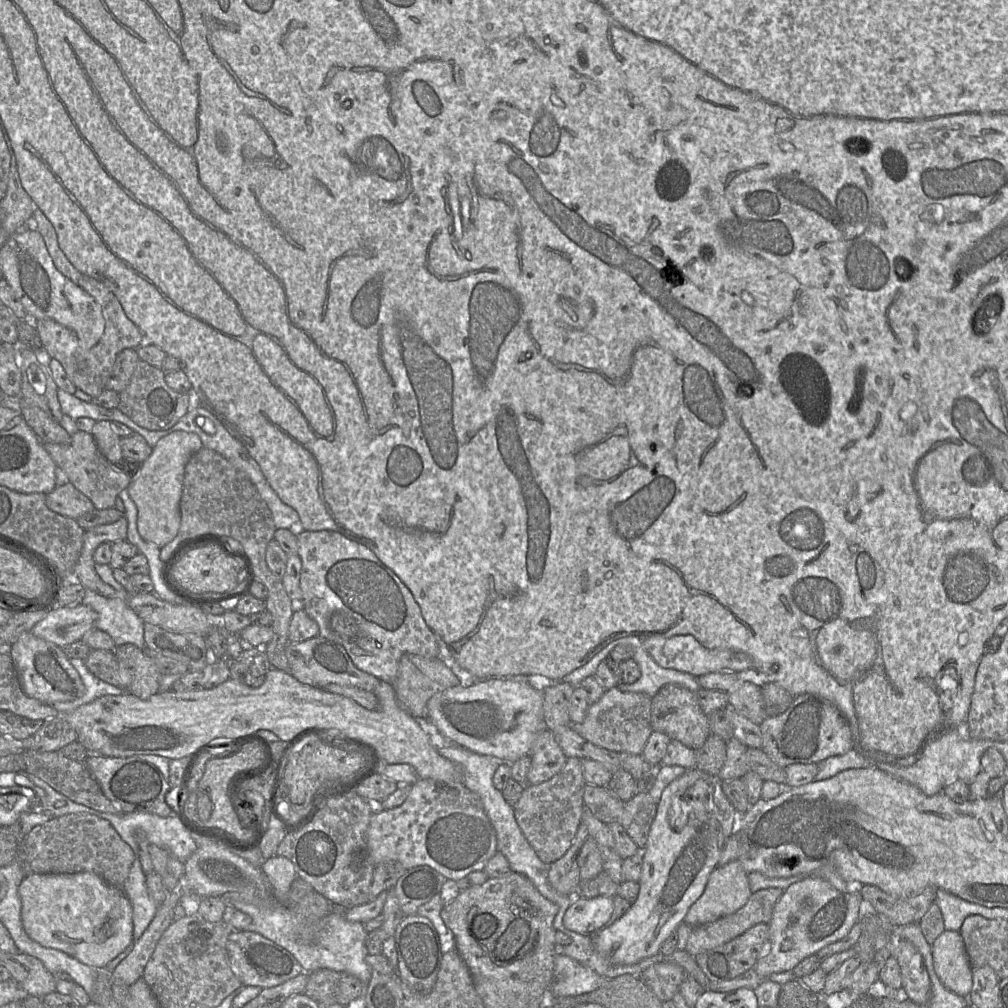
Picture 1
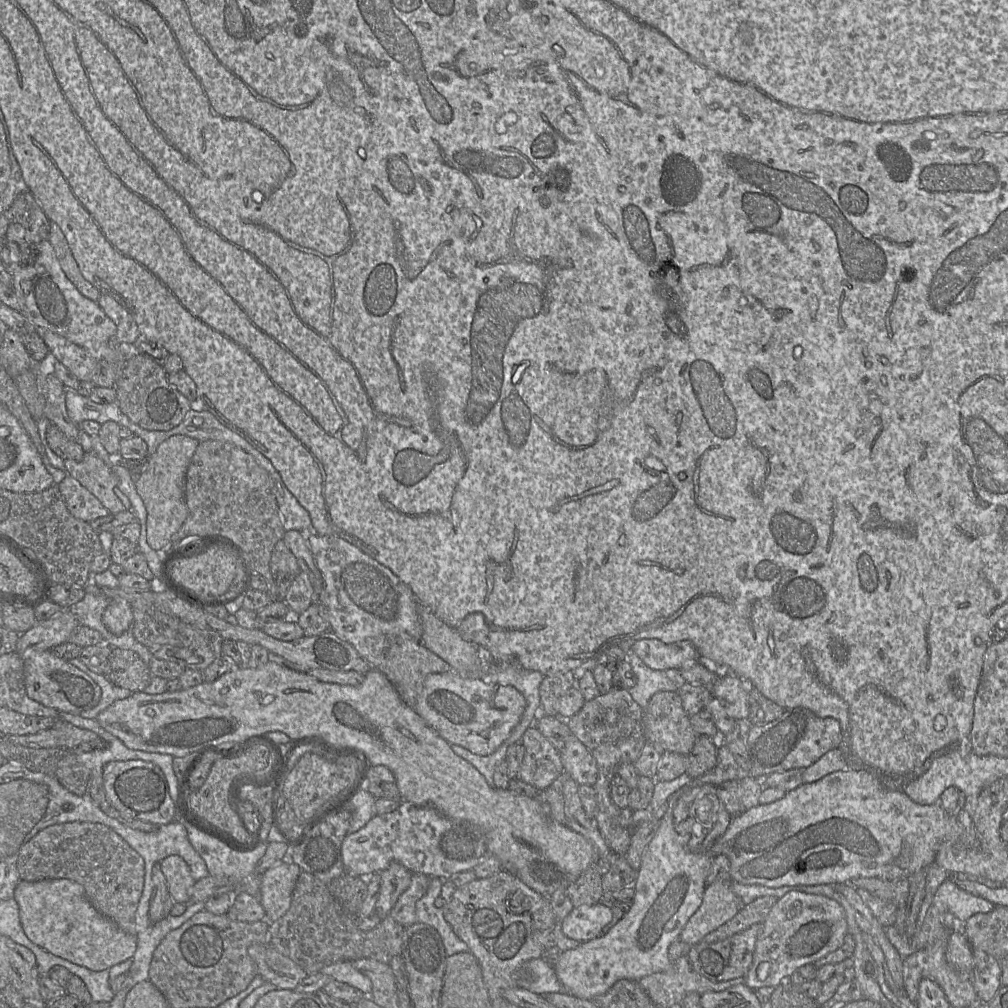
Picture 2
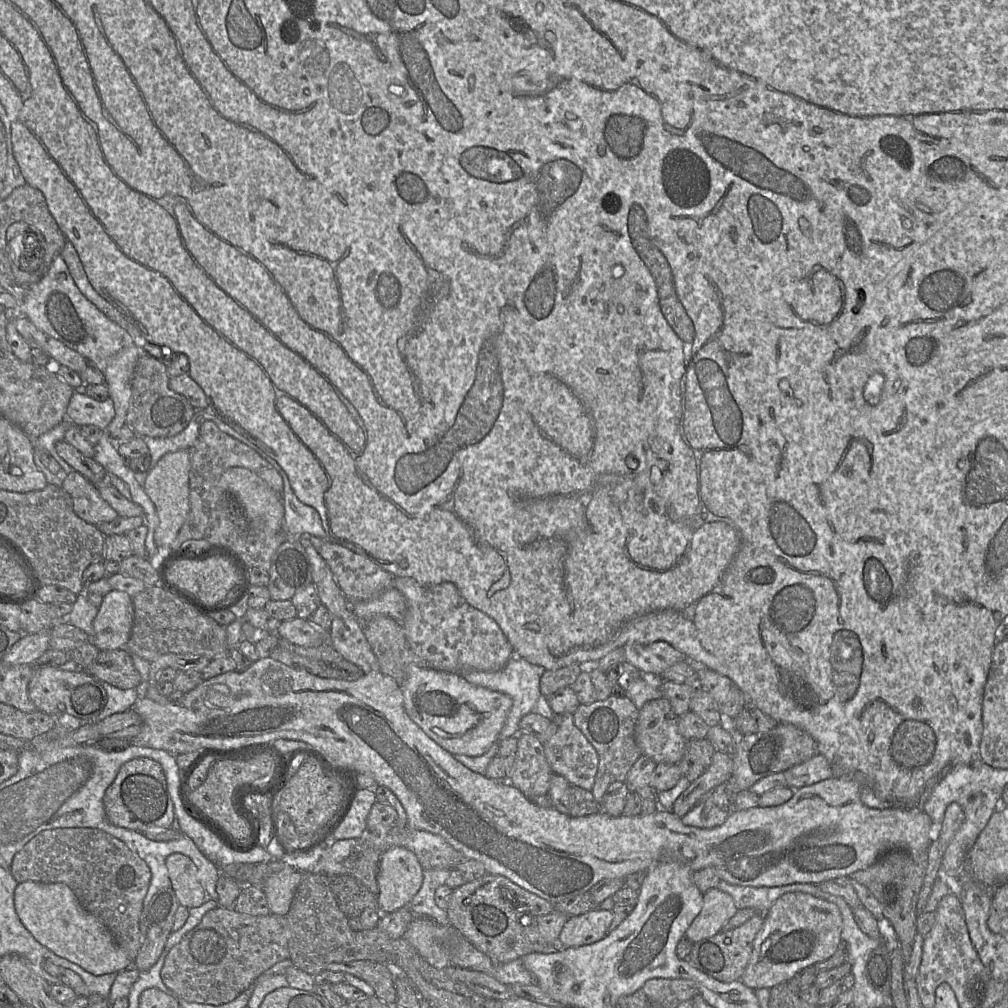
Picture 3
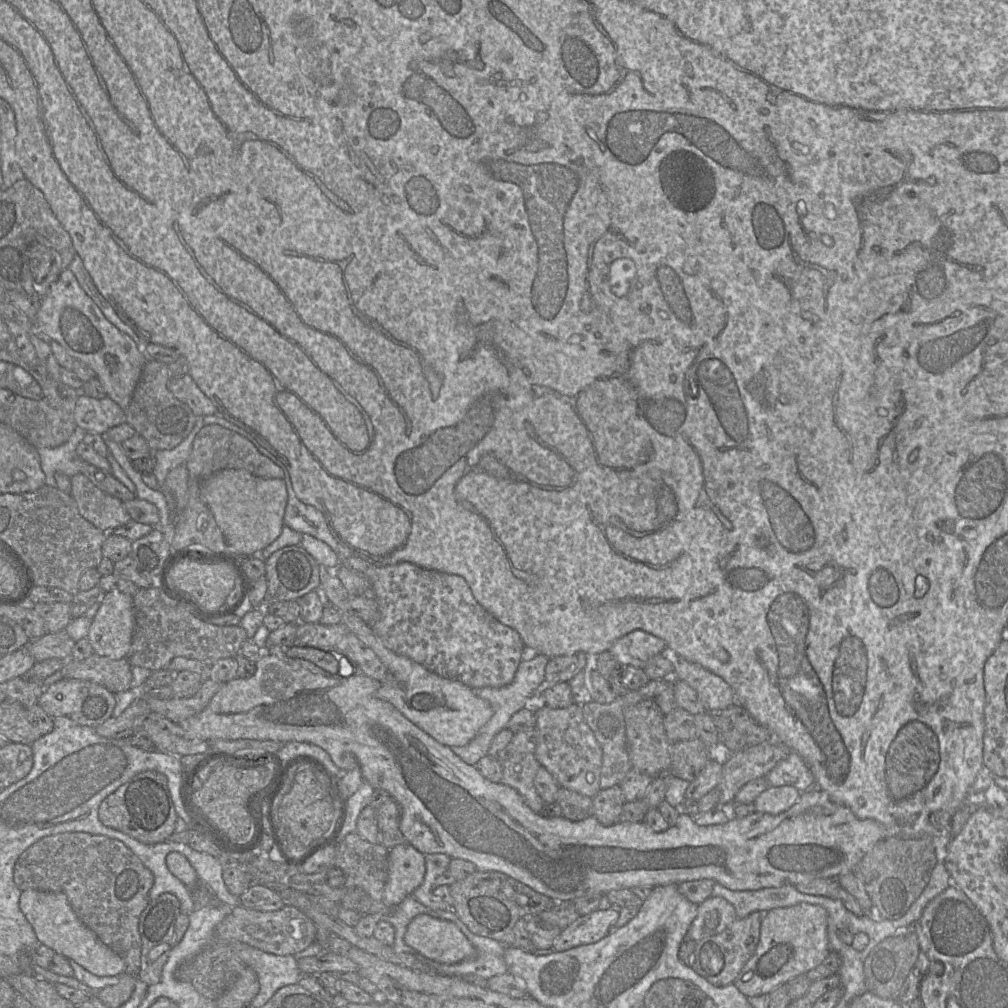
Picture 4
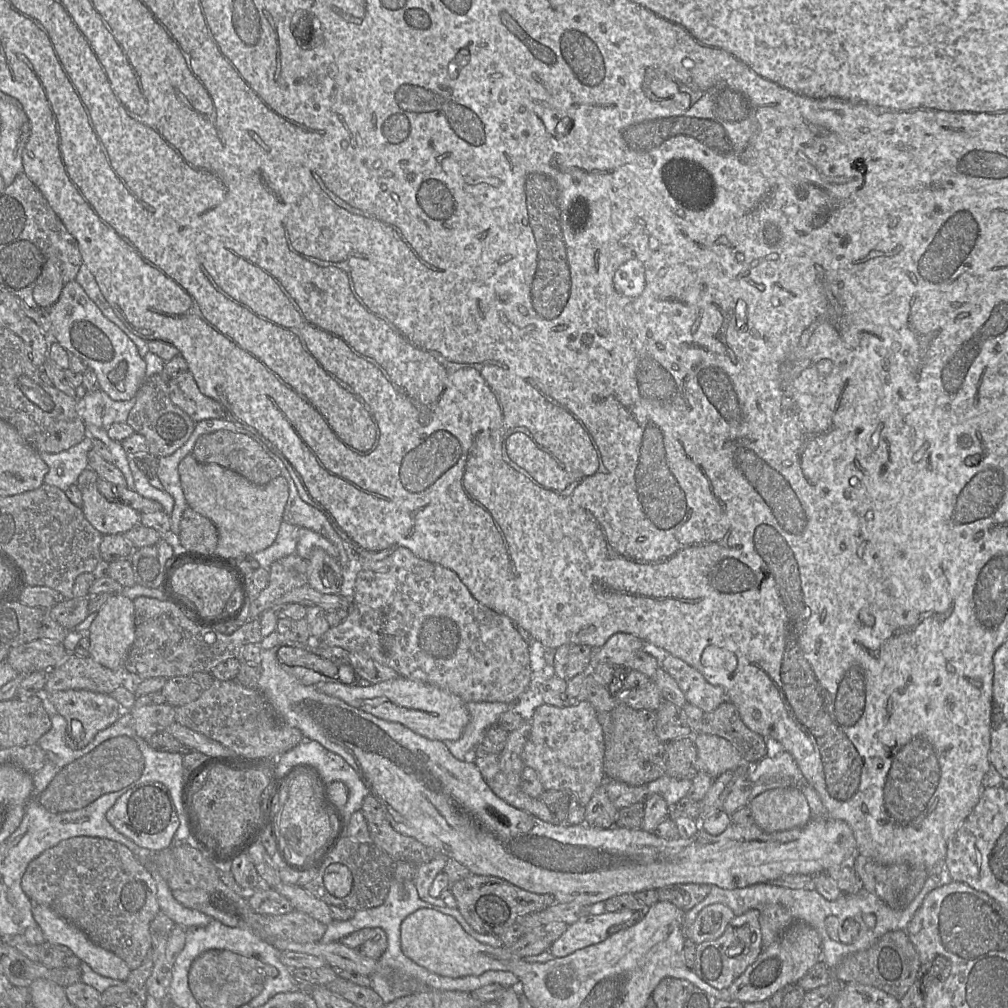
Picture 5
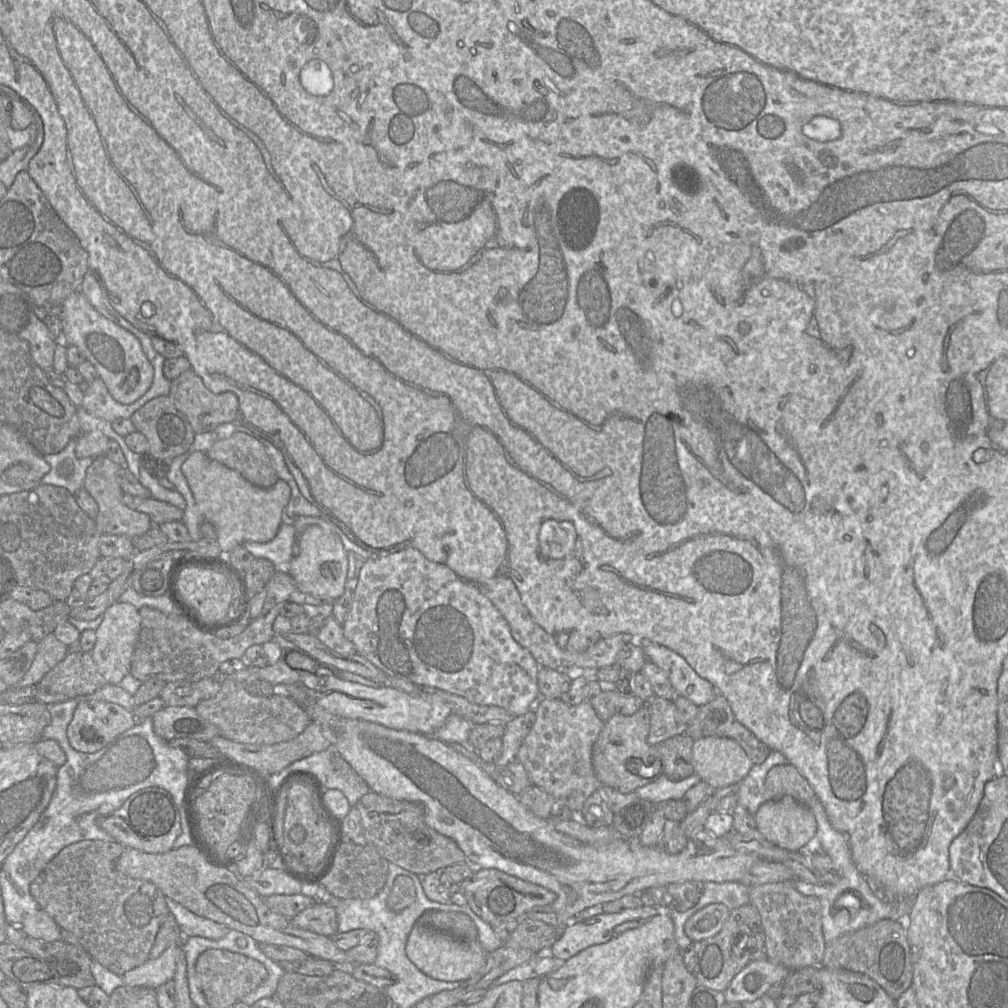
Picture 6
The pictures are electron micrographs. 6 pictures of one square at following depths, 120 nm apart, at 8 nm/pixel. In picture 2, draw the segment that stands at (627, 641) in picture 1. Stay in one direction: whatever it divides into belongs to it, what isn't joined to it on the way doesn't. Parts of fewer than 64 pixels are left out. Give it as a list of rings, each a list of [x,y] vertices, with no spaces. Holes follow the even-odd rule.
[[[619,645],[626,653],[628,661],[636,675],[637,682],[628,689],[630,696],[638,705],[645,709],[651,697],[660,691],[678,691],[686,682],[679,669],[654,670],[634,653],[631,645]]]

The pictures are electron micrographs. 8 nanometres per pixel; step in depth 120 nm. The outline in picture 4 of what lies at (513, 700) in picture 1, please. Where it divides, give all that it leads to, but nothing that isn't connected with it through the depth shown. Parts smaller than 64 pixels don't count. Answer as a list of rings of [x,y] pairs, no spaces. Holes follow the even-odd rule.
[[[320,567],[320,587],[327,600],[341,616],[345,625],[360,641],[372,649],[386,668],[386,676],[377,691],[377,697],[391,703],[408,720],[425,731],[440,744],[448,747],[465,746],[493,716],[491,705],[474,694],[460,681],[441,677],[413,660],[388,649],[371,627],[354,614],[350,595],[331,569]]]

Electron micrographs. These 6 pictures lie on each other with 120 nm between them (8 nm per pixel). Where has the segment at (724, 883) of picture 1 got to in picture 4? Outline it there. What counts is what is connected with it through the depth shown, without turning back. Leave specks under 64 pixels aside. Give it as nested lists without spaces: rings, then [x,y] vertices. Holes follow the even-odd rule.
[[[710,896],[698,905],[698,913],[689,927],[688,937],[697,942],[717,935],[737,919],[730,902],[723,897]]]

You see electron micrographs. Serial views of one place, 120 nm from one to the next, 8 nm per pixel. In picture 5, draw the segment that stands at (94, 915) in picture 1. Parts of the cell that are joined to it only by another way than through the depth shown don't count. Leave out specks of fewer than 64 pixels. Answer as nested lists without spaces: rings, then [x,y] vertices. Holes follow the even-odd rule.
[[[34,904],[33,918],[42,930],[45,941],[68,947],[82,962],[104,977],[125,982],[131,970],[114,953],[93,943],[77,926],[47,906]]]

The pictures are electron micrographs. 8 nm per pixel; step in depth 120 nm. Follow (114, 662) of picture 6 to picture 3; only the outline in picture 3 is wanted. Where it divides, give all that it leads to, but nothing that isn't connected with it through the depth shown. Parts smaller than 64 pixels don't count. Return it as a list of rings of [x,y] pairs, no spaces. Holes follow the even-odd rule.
[[[112,589],[103,601],[93,621],[92,642],[100,651],[126,647],[134,619],[132,597]]]

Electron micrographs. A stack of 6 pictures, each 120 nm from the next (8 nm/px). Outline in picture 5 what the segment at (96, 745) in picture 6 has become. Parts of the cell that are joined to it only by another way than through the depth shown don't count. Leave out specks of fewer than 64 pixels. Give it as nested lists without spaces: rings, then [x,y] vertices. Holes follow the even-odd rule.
[[[70,689],[44,694],[44,697],[50,710],[57,712],[66,719],[66,743],[72,749],[86,747],[98,732],[115,723],[121,715],[120,704],[109,694]]]

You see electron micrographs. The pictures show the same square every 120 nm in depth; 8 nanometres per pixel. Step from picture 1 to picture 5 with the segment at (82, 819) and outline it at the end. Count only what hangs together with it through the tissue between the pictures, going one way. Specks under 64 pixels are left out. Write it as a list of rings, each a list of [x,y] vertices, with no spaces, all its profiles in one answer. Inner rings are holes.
[[[76,836],[65,839],[29,863],[21,887],[34,904],[49,907],[77,926],[93,943],[121,958],[131,971],[143,963],[151,948],[149,926],[160,911],[157,888],[148,870],[123,844],[99,837]]]

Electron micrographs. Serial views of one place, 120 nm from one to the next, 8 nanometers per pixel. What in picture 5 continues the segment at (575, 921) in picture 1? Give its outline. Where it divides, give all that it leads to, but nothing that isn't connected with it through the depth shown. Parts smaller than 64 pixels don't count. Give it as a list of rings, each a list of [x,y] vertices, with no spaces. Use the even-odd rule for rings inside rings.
[[[645,910],[641,911],[617,911],[617,912],[606,912],[600,915],[587,915],[580,918],[577,922],[573,923],[568,927],[568,929],[562,934],[560,938],[558,938],[548,949],[555,958],[562,958],[568,956],[575,951],[595,945],[603,942],[609,936],[608,929],[614,925],[622,924],[628,921],[634,914],[634,912],[641,912],[643,916],[647,912]]]

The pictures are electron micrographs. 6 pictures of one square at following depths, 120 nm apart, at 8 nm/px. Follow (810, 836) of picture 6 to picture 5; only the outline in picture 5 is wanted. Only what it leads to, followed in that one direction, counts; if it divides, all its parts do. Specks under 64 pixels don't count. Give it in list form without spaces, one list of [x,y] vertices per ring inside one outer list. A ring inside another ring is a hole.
[[[799,787],[774,788],[749,802],[754,823],[771,833],[805,826],[811,820],[810,806]]]

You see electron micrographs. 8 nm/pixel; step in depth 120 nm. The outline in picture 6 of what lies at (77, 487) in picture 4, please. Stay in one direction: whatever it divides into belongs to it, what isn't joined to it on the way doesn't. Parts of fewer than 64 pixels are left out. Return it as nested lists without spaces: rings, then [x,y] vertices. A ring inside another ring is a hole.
[[[106,456],[95,458],[86,471],[83,488],[98,504],[98,514],[94,519],[98,530],[102,534],[126,535],[134,539],[146,533],[154,523],[147,514],[135,511],[124,504],[123,495],[125,493],[119,482],[119,470],[122,468]]]

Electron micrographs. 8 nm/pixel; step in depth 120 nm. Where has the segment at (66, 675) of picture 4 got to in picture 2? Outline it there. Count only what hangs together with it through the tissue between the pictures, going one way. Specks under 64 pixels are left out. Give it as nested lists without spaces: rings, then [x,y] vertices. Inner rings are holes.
[[[112,648],[105,676],[114,685],[131,692],[143,692],[152,678],[149,666],[137,653],[121,648]]]

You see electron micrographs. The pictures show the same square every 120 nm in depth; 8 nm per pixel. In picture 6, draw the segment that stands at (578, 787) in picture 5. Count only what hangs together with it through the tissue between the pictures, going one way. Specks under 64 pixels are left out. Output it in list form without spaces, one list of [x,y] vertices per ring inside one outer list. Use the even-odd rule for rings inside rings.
[[[543,699],[535,713],[535,723],[520,746],[516,760],[527,771],[532,785],[579,813],[586,800],[601,786],[594,772],[592,750],[604,722],[585,701],[568,705],[561,699]]]

